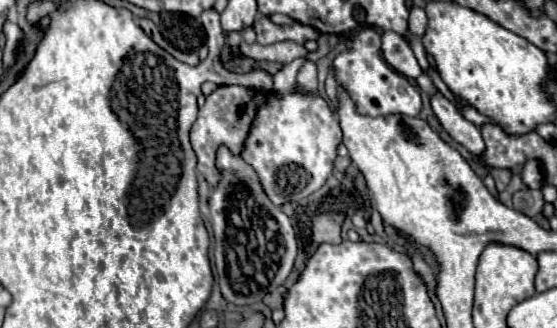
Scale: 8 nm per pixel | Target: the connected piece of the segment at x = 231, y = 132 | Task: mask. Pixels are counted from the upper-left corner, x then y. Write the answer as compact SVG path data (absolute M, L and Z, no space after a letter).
M220 86L216 92L212 92L204 106L198 112L198 118L190 130L190 144L198 156L198 172L208 180L210 186L216 186L218 182L218 170L214 166L214 154L220 144L226 144L234 154L240 154L244 148L244 140L248 136L250 124L254 120L256 108L264 104L266 96L262 92L256 92L252 88L244 86Z

